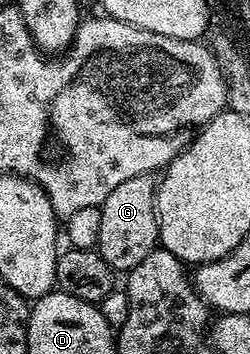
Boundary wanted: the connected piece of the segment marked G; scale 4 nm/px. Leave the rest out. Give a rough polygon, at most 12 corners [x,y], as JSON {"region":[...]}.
{"region":[[121,181],[99,207],[98,252],[116,273],[159,243],[157,183]]}

